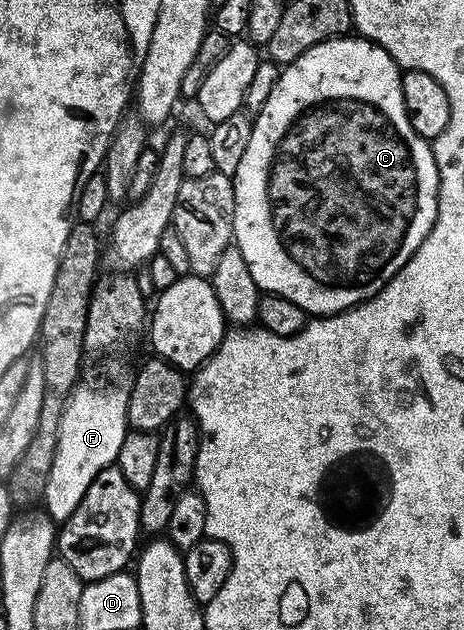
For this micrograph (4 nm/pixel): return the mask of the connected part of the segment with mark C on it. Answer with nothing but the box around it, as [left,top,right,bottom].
[233,38,439,317]

